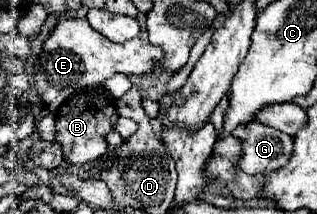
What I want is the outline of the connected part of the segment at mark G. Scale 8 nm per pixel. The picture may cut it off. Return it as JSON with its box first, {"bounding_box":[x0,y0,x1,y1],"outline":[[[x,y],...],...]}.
{"bounding_box":[233,122,293,176],"outline":[[[261,122],[239,126],[233,132],[243,140],[239,170],[251,176],[265,176],[285,166],[293,154],[293,138]]]}

